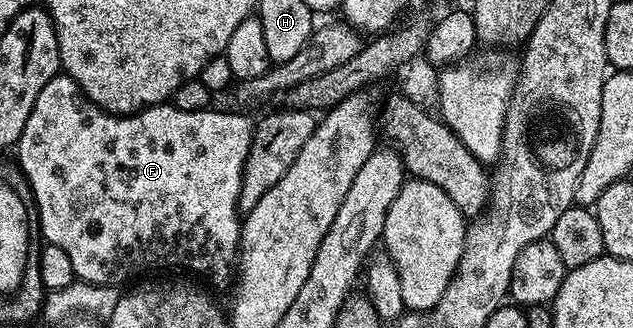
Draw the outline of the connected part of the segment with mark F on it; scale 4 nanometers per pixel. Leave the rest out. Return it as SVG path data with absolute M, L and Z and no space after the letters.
M63 73L55 75L53 79L46 81L46 85L42 85L42 93L38 93L38 101L34 101L30 117L26 117L26 129L22 129L20 134L18 167L34 193L43 242L53 243L58 245L58 249L63 249L66 257L70 257L70 265L74 265L77 280L98 286L123 285L127 279L135 277L136 271L148 271L151 267L181 267L192 275L201 275L206 282L213 283L216 287L224 287L231 279L233 282L238 271L242 226L240 190L244 180L244 164L248 162L248 150L252 144L252 131L240 131L239 125L232 119L218 120L213 131L152 131L152 114L148 109L122 116L101 111L100 106L91 103L80 86Z

